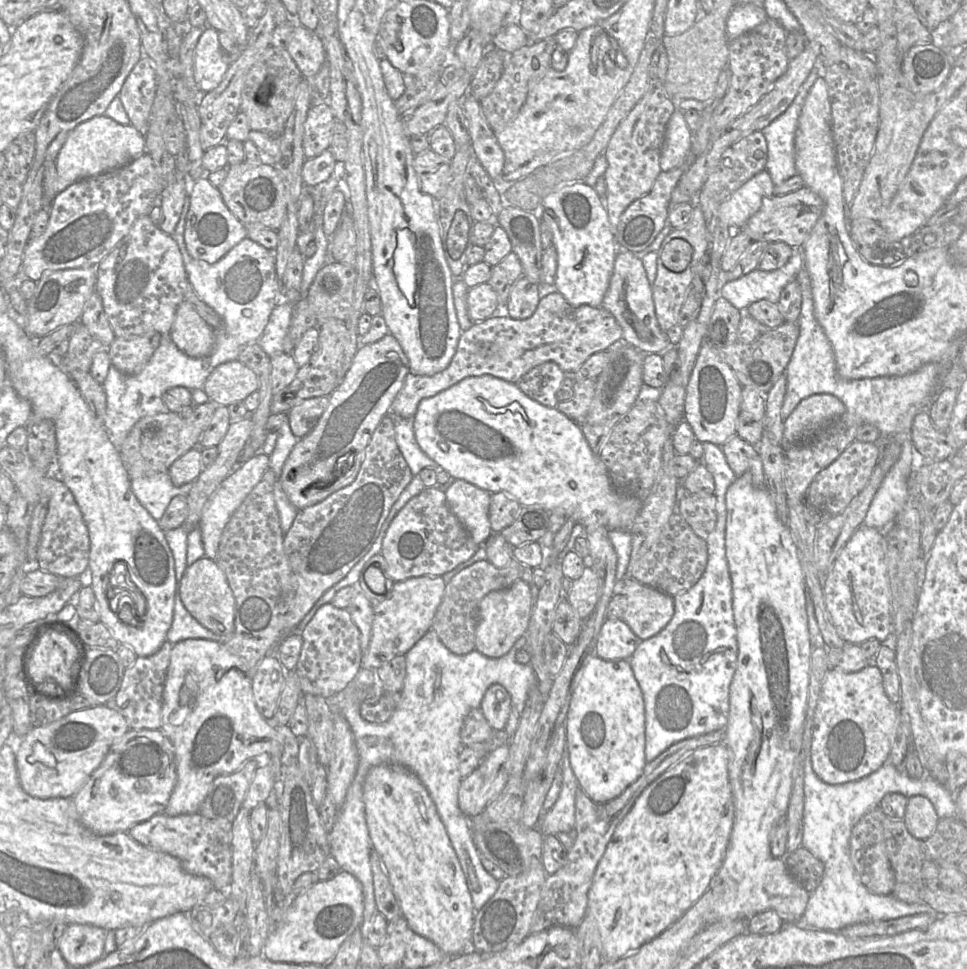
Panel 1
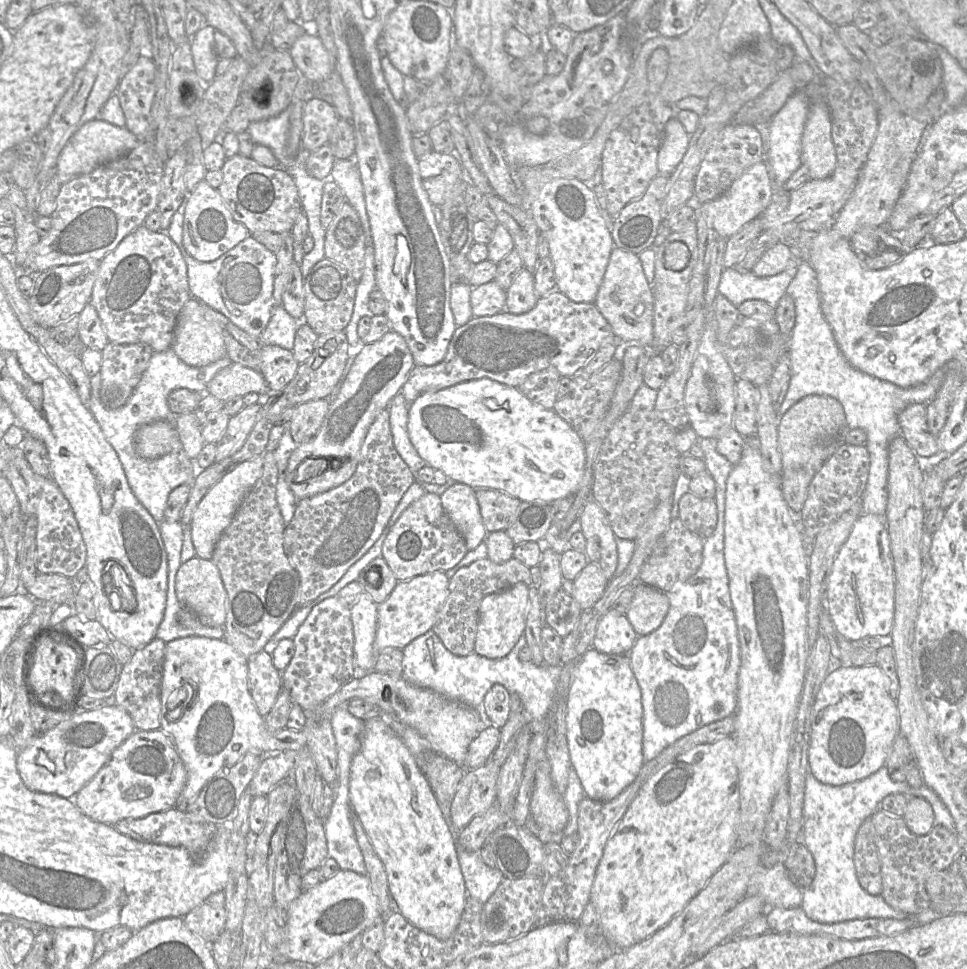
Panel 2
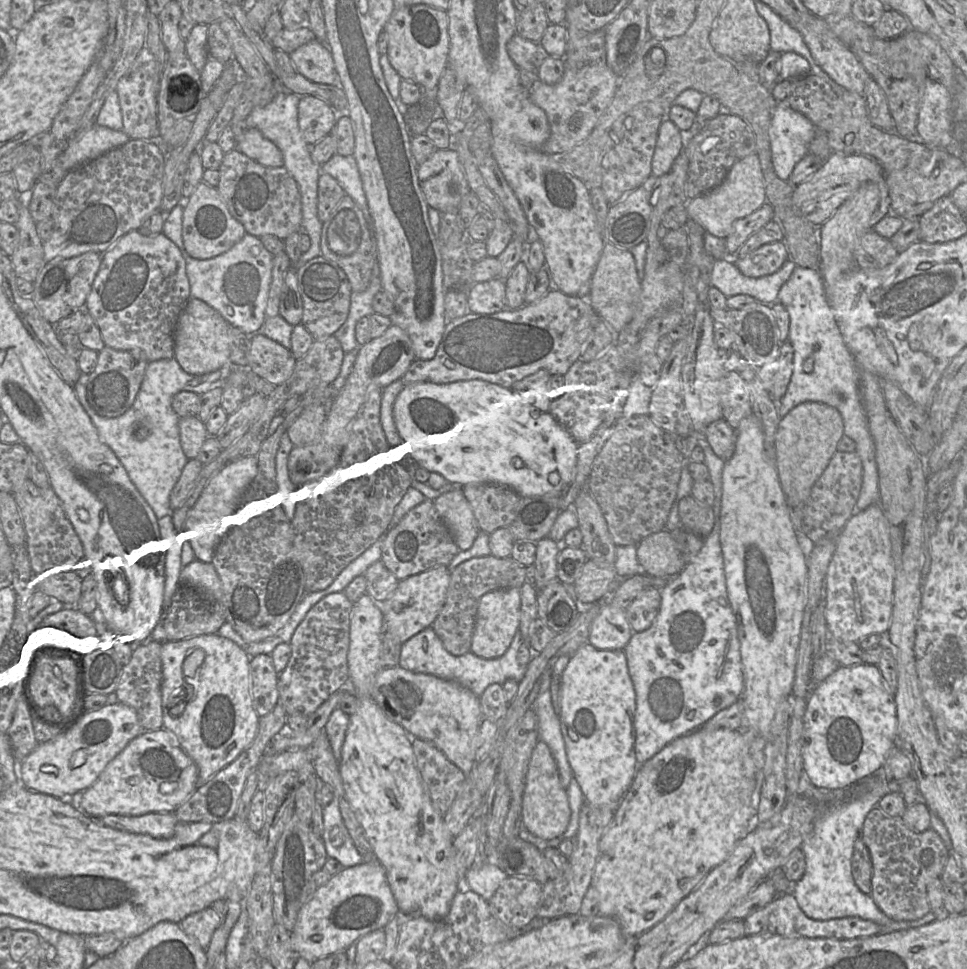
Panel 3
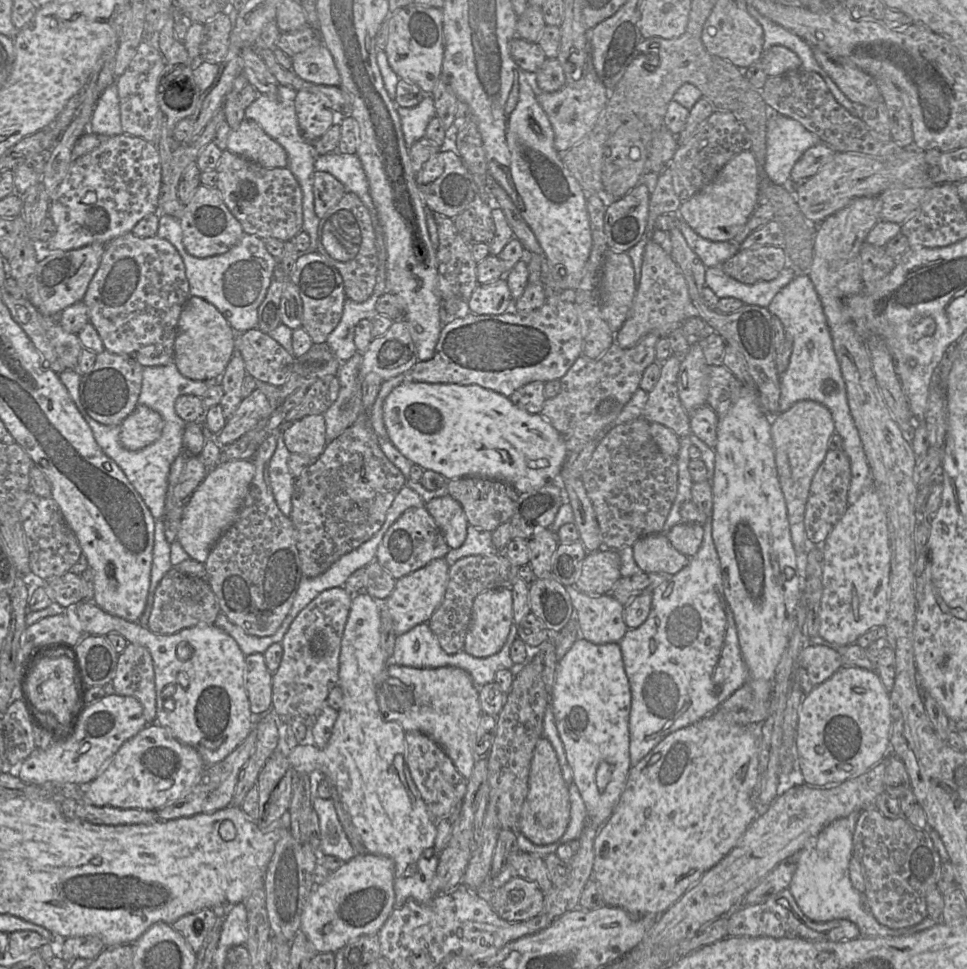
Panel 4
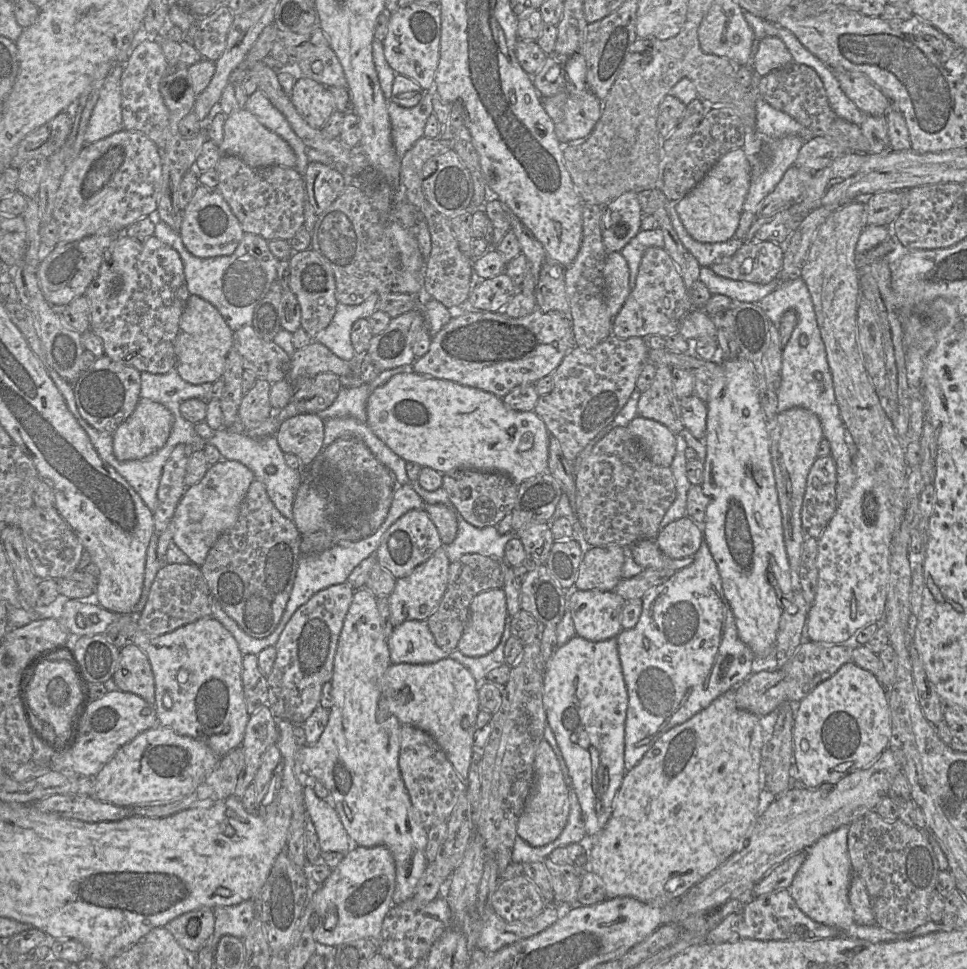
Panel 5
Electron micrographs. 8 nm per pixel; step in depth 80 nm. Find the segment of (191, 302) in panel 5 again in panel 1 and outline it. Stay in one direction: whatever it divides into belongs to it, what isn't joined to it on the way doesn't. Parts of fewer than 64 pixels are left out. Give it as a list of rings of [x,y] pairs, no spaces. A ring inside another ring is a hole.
[[[187,300],[177,308],[170,337],[179,350],[194,358],[207,356],[215,345],[215,330]]]

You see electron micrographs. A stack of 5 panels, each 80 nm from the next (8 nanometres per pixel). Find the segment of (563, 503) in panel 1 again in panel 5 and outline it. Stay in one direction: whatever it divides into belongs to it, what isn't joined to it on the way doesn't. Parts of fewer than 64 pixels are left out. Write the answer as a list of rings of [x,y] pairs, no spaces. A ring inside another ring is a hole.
[[[405,371],[394,375],[384,385],[373,390],[367,400],[366,423],[372,432],[393,452],[406,462],[417,463],[421,467],[431,468],[441,474],[457,469],[473,469],[478,471],[496,471],[507,475],[514,483],[522,482],[548,472],[550,433],[543,420],[534,411],[515,411],[508,408],[502,398],[477,388],[464,386],[453,381],[424,376],[413,371]]]

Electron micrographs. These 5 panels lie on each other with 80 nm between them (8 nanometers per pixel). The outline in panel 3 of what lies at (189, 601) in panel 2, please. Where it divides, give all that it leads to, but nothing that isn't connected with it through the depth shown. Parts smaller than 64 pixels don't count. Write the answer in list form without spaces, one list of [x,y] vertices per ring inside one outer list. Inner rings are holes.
[[[194,558],[188,564],[182,565],[180,571],[180,585],[191,586],[214,603],[222,605],[222,586],[220,578],[212,565]]]

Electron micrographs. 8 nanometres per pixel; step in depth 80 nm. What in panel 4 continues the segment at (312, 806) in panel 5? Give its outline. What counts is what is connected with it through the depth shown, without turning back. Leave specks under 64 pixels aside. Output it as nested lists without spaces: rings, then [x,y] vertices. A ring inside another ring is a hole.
[[[312,796],[312,807],[317,813],[320,825],[320,855],[330,855],[347,862],[357,854],[353,849],[338,818],[332,799]]]

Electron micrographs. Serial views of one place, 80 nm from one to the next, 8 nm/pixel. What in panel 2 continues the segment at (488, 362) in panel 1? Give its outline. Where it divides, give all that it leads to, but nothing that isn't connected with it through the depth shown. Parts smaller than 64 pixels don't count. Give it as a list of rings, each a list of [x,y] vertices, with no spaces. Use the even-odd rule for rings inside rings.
[[[555,287],[549,294],[539,297],[535,307],[527,313],[515,315],[504,310],[493,316],[472,317],[466,324],[457,327],[444,359],[433,366],[415,365],[400,393],[411,404],[424,393],[482,378],[518,387],[529,375],[549,367],[555,367],[561,377],[573,377],[603,343],[618,341],[610,324],[594,303],[574,302]]]

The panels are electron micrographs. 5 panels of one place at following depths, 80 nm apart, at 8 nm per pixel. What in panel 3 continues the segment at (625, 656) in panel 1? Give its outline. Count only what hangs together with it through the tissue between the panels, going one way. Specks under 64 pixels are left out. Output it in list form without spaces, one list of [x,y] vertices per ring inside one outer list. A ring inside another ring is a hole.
[[[608,598],[601,603],[600,612],[591,624],[589,643],[601,650],[624,650],[633,633],[626,611],[614,606]]]

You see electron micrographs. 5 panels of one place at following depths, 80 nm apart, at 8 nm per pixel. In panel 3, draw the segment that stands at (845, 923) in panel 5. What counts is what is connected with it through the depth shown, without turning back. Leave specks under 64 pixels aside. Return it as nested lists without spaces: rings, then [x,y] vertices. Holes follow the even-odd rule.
[[[881,771],[849,788],[849,798],[833,803],[820,811],[818,818],[807,834],[801,848],[805,855],[806,869],[803,877],[793,884],[792,894],[799,907],[809,918],[830,920],[854,917],[875,922],[889,932],[907,930],[930,924],[936,920],[936,914],[928,912],[913,921],[895,921],[887,917],[876,905],[873,898],[863,893],[855,884],[852,875],[852,856],[856,840],[861,837],[861,830],[868,813],[882,797],[892,793]]]

